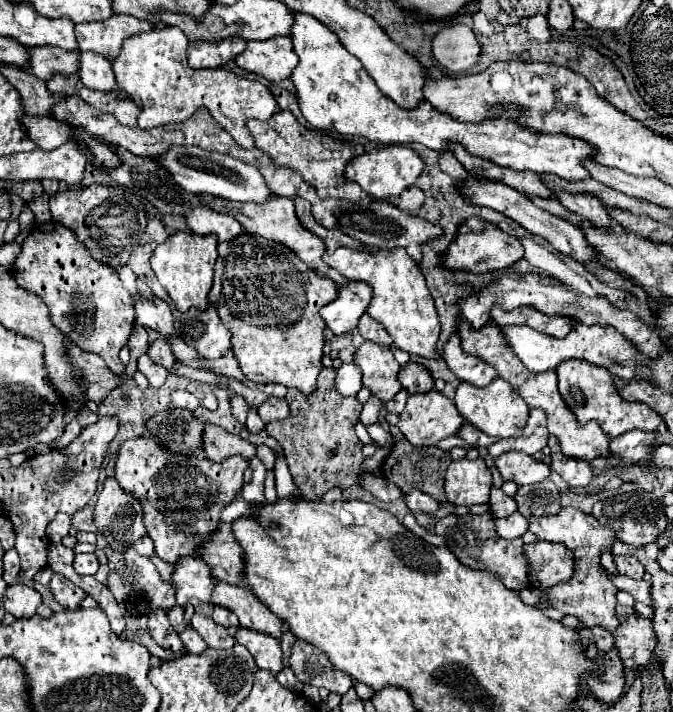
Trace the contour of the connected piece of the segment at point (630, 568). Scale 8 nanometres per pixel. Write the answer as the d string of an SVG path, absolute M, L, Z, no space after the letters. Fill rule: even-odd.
M615 556L615 564L617 564L617 570L625 576L631 576L635 580L641 580L643 578L643 566L639 564L639 560L635 556Z

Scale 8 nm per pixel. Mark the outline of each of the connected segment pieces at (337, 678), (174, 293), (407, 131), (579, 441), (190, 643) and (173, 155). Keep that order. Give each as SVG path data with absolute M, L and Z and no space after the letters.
M297 640L293 644L289 664L297 680L303 684L317 686L317 688L323 686L329 692L337 692L337 694L345 694L353 686L349 674L343 674L341 670L331 666L329 658L321 650L317 650L315 646L303 640L301 642Z
M175 232L163 244L153 250L151 268L159 278L161 286L167 290L169 298L175 302L177 310L187 312L191 306L207 308L207 294L213 284L213 266L217 260L217 238L211 236L197 236L191 232Z
M295 14L291 40L299 56L291 80L297 88L297 100L305 120L317 130L337 132L341 136L363 136L383 144L419 142L433 150L443 150L447 142L459 142L471 154L489 158L491 162L513 170L531 170L537 174L553 172L565 180L591 178L583 162L595 160L595 150L585 142L579 142L579 138L567 138L567 134L533 134L533 130L517 126L517 122L509 118L487 118L479 124L457 122L449 114L437 112L427 100L419 102L415 110L403 110L403 106L395 106L391 98L381 94L363 64L343 48L339 38L319 20L307 14Z
M541 372L541 374L529 374L529 378L517 388L517 392L523 396L523 400L529 404L529 408L543 408L547 414L547 426L549 434L555 436L561 442L561 452L571 458L583 458L585 462L593 462L595 458L611 458L611 438L599 430L597 422L579 424L575 422L575 416L571 410L567 410L559 390L557 390L557 374L555 372Z
M187 626L187 630L181 632L179 636L181 636L181 642L183 642L183 646L185 646L185 652L201 654L201 652L207 648L207 644L199 638L199 634L197 634L191 626Z
M173 146L167 154L163 154L157 160L183 190L193 194L211 194L217 198L237 202L263 202L271 194L271 190L267 188L265 180L261 178L261 174L253 164L245 164L241 160L217 152L207 152L197 146Z

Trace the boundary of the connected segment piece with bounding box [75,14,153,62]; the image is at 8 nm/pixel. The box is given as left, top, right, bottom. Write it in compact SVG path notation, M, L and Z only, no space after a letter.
M113 14L101 22L85 22L75 26L77 42L81 50L91 50L95 54L105 56L107 60L115 60L121 50L121 42L133 34L141 34L151 30L153 26L145 20L125 14Z

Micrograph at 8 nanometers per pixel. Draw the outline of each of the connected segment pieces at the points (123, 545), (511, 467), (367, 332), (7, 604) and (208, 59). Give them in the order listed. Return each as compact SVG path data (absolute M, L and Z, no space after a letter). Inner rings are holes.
M115 478L105 480L95 504L93 522L115 552L127 552L147 534L143 526L143 504L133 494L127 494Z
M505 452L495 460L497 470L501 472L503 480L513 480L519 486L539 484L549 478L551 466L547 462L535 460L533 456L521 452Z
M363 314L357 328L359 328L359 332L365 340L373 340L373 342L377 342L381 346L387 346L387 348L393 344L387 330L383 330L383 326L379 326L379 322L375 322L369 314Z
M13 584L7 588L1 606L11 612L15 618L35 616L37 606L41 604L41 594L27 584Z
M227 38L227 42L193 42L187 58L191 68L221 68L243 52L243 38Z

